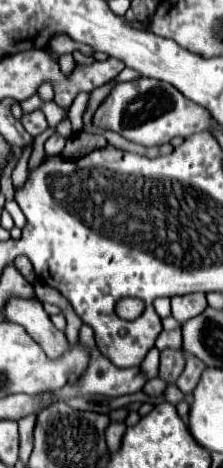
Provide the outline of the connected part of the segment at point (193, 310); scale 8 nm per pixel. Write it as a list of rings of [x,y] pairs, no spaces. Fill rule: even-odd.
[[[193,293],[193,295],[171,299],[171,313],[179,323],[189,321],[191,317],[197,317],[205,307],[207,307],[207,301],[203,293]]]

